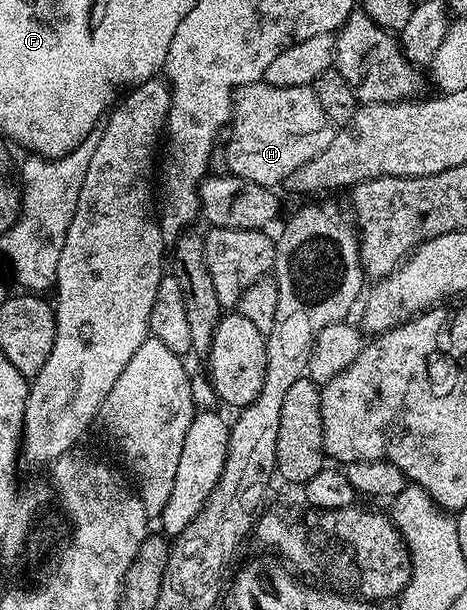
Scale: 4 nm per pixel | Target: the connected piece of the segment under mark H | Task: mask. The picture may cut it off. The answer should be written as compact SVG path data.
M263 80L242 86L234 94L234 109L228 134L228 147L224 150L224 162L227 173L237 174L242 180L254 180L254 184L262 184L269 188L287 183L288 178L306 160L314 160L334 140L337 127L322 112L322 104L318 104L318 96L312 86L298 88L274 88Z

